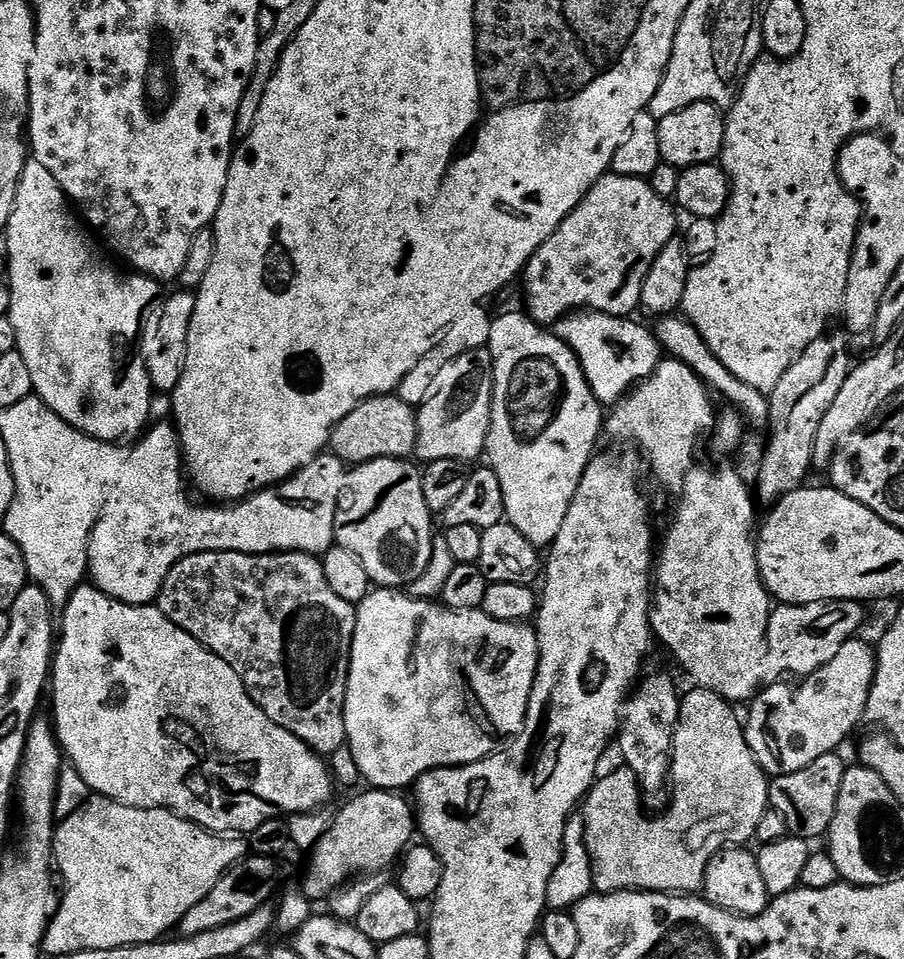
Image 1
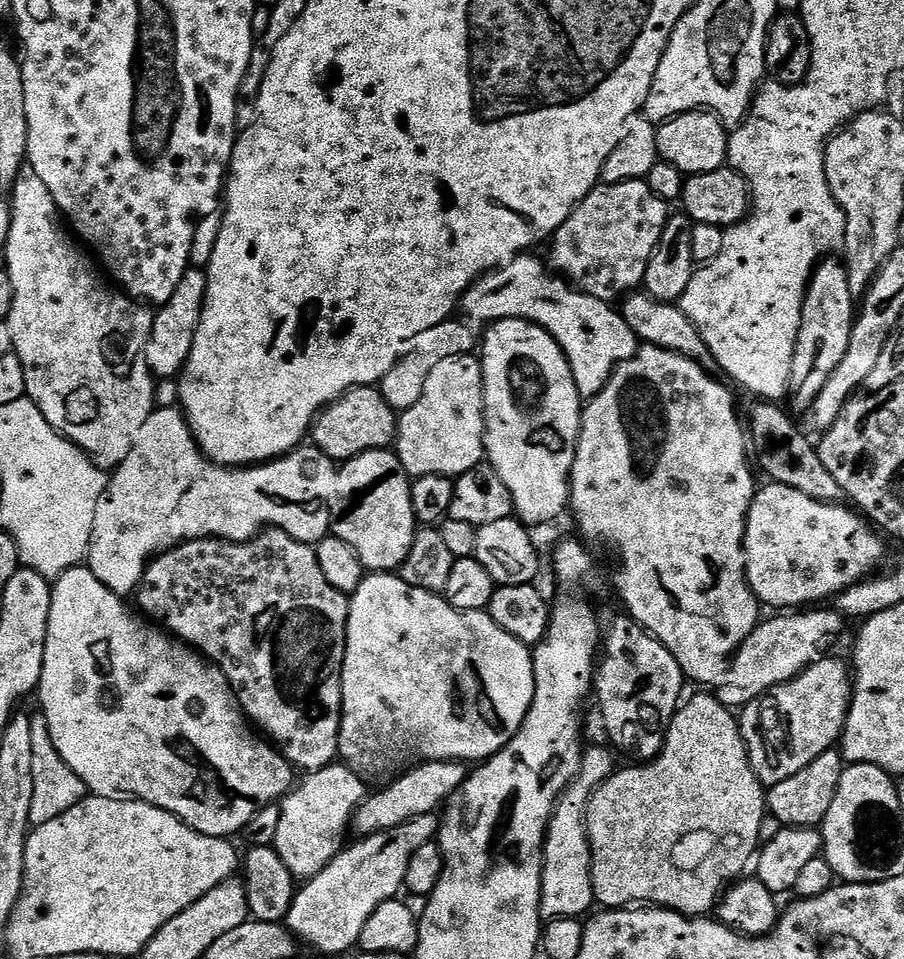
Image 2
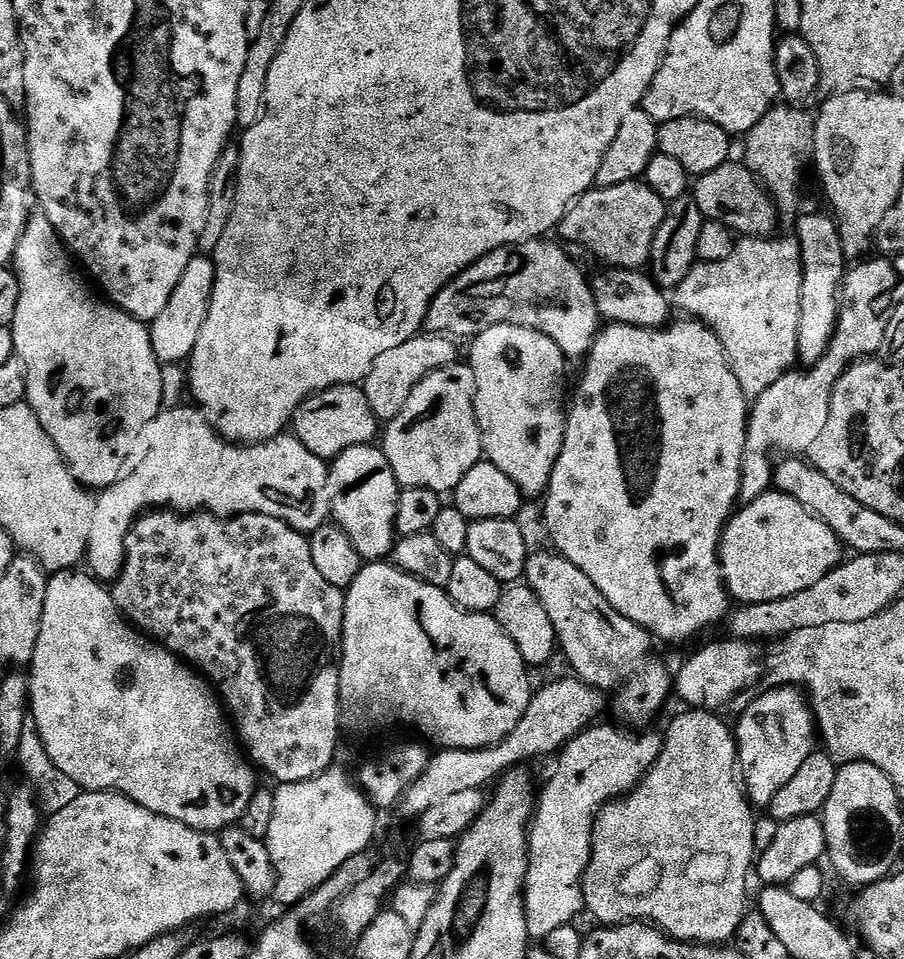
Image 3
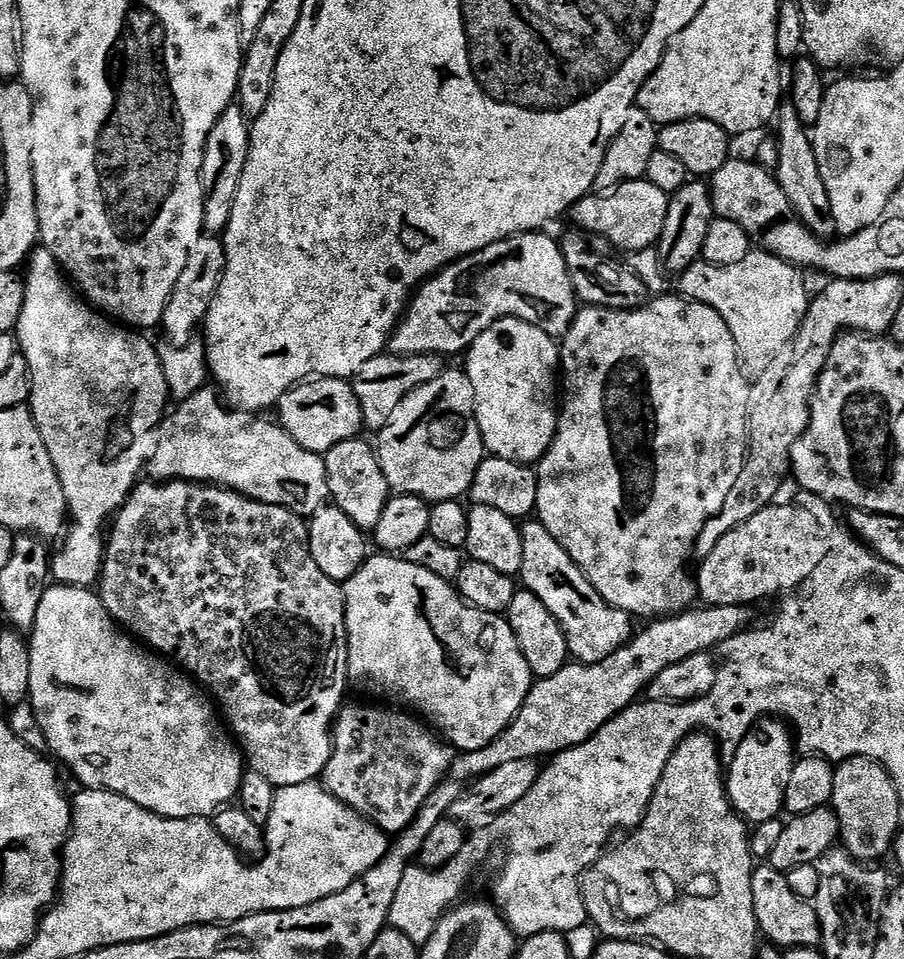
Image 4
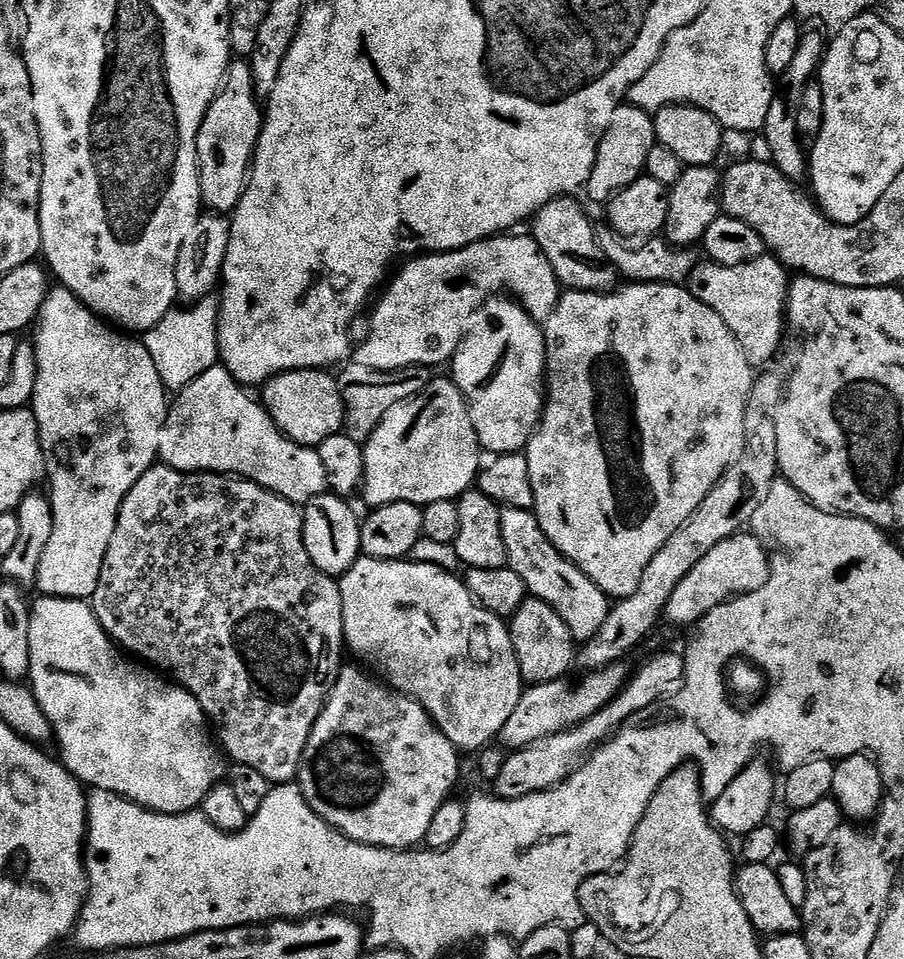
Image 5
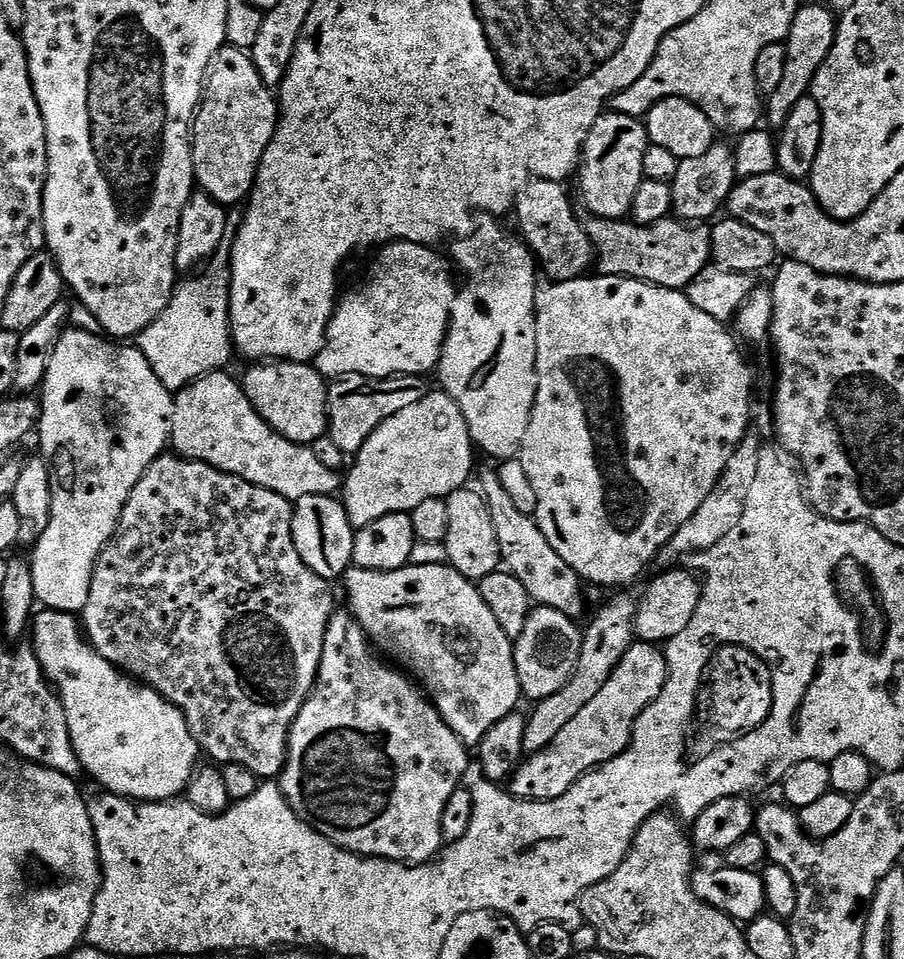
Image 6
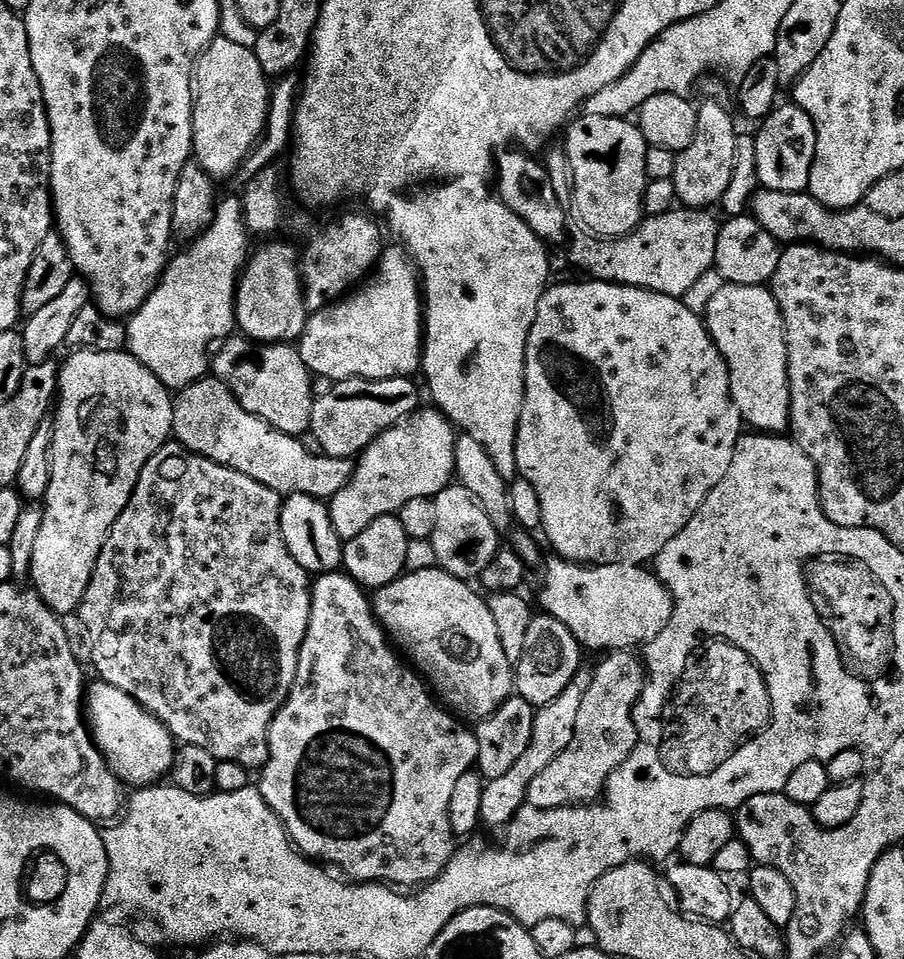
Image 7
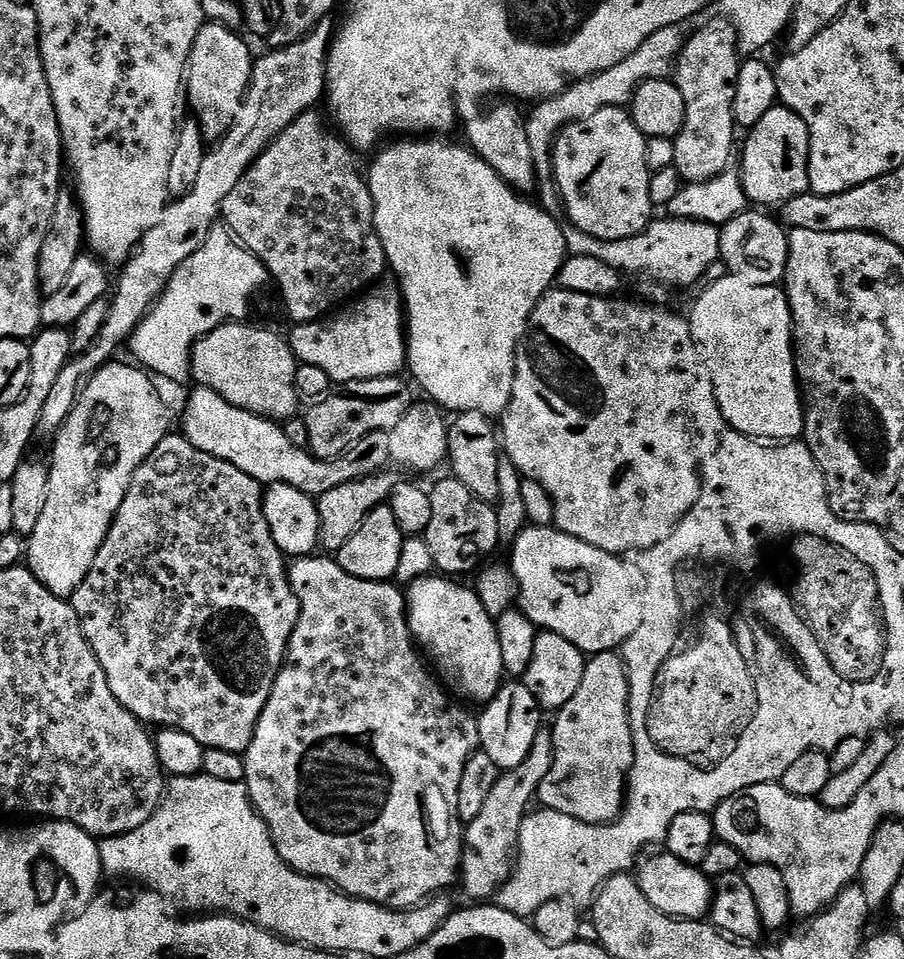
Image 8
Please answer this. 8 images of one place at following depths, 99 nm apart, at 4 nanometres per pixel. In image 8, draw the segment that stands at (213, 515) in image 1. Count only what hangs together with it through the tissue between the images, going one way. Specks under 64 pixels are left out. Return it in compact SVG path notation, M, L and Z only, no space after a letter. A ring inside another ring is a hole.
M193 387L188 396L188 405L184 408L184 428L182 434L198 450L218 458L222 462L230 462L242 474L250 474L262 486L270 484L289 484L294 490L302 490L313 498L318 498L338 486L348 484L352 480L362 480L365 476L374 476L385 471L387 464L397 464L400 468L413 468L416 472L432 472L448 458L448 424L446 416L437 405L431 402L413 403L408 413L392 428L381 432L366 434L358 443L353 444L343 456L336 460L318 460L311 452L294 446L284 433L283 427L277 421L267 420L265 416L256 416L252 412L242 410L226 398L219 396L209 388Z

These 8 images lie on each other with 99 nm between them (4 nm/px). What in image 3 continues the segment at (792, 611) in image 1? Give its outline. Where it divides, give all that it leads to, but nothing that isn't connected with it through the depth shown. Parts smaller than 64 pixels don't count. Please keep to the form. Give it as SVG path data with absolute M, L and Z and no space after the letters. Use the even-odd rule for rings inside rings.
M716 640L705 648L700 648L674 676L674 692L680 700L692 710L720 710L723 704L728 704L739 692L744 692L756 680L756 675L762 672L761 645L751 640Z

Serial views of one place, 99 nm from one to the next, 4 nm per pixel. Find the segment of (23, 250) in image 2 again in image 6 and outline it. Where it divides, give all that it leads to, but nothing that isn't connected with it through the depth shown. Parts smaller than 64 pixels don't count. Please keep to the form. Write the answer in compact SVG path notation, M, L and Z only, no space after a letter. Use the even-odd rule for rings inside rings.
M84 328L61 331L38 392L40 444L44 448L56 448L56 453L50 456L50 526L46 526L46 534L36 541L30 555L34 594L44 608L73 614L84 611L86 598L90 598L94 566L116 532L116 522L128 495L138 486L144 471L169 447L172 434L173 393L162 386L158 374L150 370L150 362L146 362L139 347L123 348L120 345L123 343L100 336Z

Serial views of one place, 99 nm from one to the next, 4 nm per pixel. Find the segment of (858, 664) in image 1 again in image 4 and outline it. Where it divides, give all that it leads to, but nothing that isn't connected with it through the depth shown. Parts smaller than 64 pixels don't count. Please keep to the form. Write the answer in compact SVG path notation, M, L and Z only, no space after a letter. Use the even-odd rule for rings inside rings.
M765 718L759 720L742 738L742 742L736 747L736 751L731 753L729 763L726 768L726 787L728 789L728 801L732 803L732 808L749 825L755 826L762 822L770 822L777 819L784 812L784 795L786 794L786 782L790 782L792 765L798 759L798 748L794 743L793 733L789 725L780 718Z

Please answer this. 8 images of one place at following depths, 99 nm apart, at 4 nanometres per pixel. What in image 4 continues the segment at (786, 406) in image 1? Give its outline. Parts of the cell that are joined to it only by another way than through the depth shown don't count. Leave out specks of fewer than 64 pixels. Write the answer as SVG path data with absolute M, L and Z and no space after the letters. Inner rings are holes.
M790 102L781 103L774 121L774 139L778 150L778 162L774 169L776 180L782 186L782 194L786 194L786 202L796 212L796 217L809 230L821 238L832 238L837 235L834 213L830 207L830 198L826 195L826 182L822 182L822 170L818 170L818 158L814 154L814 146L809 129L798 118L798 110Z

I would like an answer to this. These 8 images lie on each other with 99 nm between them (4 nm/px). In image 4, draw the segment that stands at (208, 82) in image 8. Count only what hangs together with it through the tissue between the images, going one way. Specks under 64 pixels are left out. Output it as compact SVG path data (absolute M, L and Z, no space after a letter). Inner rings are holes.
M238 106L226 109L222 118L210 130L210 138L206 142L202 176L204 177L204 232L208 234L223 234L230 222L230 213L234 211L234 198L238 194L238 182L242 182L242 170L246 166L246 154L250 146L250 121Z

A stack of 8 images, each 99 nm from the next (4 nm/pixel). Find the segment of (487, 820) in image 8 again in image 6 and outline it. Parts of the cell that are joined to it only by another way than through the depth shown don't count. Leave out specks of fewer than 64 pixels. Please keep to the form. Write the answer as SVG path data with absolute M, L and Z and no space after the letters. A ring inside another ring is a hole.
M616 596L592 621L588 628L583 629L580 642L580 653L576 669L572 671L571 678L558 690L558 694L550 694L550 698L539 701L532 713L528 712L525 722L524 747L525 753L531 754L545 748L558 736L559 731L566 727L566 722L586 706L586 702L606 686L610 674L618 666L618 662L626 654L626 650L634 643L634 625L636 622L637 601L628 596Z

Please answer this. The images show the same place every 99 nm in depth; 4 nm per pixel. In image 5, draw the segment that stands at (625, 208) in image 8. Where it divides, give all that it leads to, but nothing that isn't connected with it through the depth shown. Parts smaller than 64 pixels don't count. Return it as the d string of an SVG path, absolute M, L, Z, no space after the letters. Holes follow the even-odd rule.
M621 106L614 118L610 118L610 126L598 146L594 170L588 179L586 192L601 202L607 202L617 196L623 188L630 186L639 176L645 175L646 158L655 144L655 119L641 108Z

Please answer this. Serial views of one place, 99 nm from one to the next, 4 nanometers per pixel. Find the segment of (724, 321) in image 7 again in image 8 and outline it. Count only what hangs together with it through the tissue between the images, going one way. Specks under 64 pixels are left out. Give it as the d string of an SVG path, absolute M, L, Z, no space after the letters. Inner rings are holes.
M729 274L722 277L718 282L707 285L703 290L705 292L697 298L696 305L692 308L692 316L690 315L692 340L696 343L703 363L708 366L708 377L712 380L716 401L722 410L722 418L725 425L731 431L738 432L742 436L750 436L752 439L761 442L799 441L804 435L804 405L802 403L800 382L796 378L796 354L792 338L792 315L790 314L790 306L788 305L788 299L783 287L775 284L770 286L750 286L750 282L742 282L742 278Z

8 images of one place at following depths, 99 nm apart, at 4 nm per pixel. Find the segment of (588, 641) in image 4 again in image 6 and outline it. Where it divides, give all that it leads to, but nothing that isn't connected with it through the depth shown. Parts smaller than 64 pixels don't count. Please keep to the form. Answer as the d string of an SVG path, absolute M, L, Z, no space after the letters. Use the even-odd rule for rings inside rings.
M495 471L482 473L478 488L484 501L488 504L490 518L494 522L494 530L498 534L498 546L503 567L511 572L514 578L518 578L518 582L522 582L522 586L526 586L526 590L537 605L553 608L573 618L580 618L584 612L585 588L580 575L570 566L566 566L566 562L562 562L562 558L558 558L554 546L550 546L550 542L546 542L546 534L542 534L535 519L522 514L522 510L518 510L518 506L514 506L514 502L510 502L506 489L502 487L500 477Z

